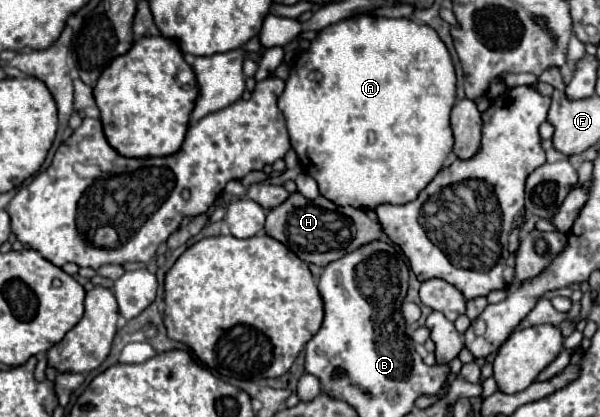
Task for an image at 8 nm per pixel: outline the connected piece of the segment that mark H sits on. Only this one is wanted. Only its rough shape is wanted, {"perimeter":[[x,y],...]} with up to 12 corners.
{"perimeter":[[295,192],[265,232],[325,266],[383,230],[359,208]]}

